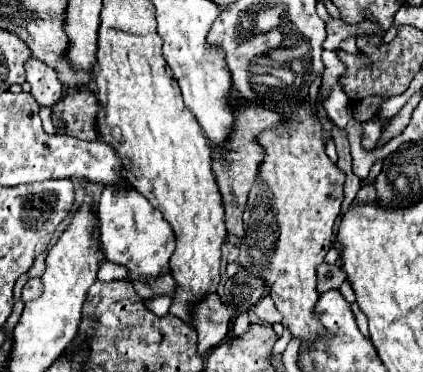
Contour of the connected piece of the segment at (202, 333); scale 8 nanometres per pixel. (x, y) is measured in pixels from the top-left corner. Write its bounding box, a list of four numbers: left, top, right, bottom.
[193,294,233,354]

